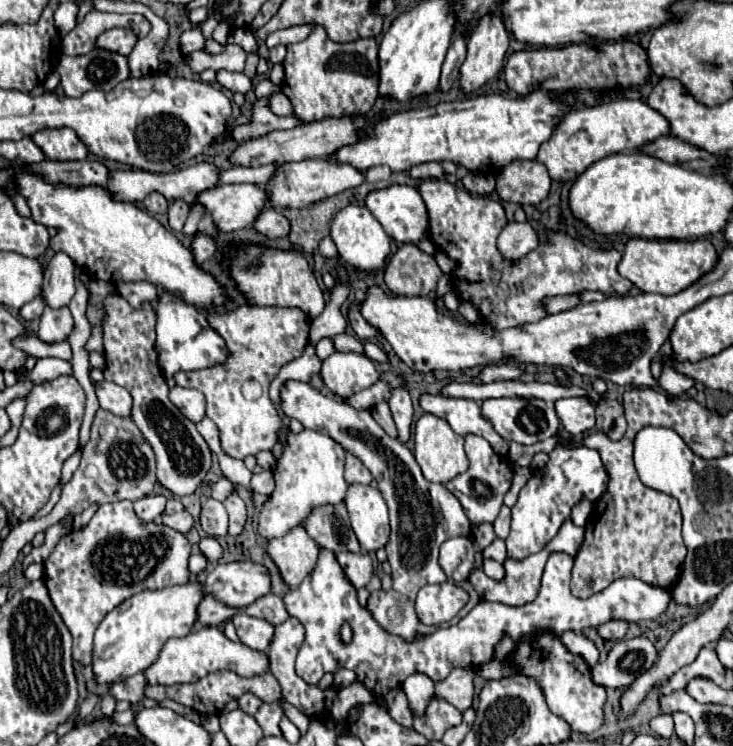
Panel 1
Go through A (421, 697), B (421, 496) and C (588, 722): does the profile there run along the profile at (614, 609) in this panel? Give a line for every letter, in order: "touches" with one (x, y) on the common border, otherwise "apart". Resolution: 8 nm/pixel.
A: touches (421, 674)
B: touches (393, 633)
C: touches (537, 632)

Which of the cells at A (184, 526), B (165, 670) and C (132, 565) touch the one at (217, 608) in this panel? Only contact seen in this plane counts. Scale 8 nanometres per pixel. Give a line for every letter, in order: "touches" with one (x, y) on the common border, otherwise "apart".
A: apart
B: touches (208, 625)
C: apart

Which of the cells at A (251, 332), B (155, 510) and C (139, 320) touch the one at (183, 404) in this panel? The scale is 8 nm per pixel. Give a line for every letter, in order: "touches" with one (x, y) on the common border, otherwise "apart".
A: touches (198, 391)
B: apart
C: touches (179, 409)

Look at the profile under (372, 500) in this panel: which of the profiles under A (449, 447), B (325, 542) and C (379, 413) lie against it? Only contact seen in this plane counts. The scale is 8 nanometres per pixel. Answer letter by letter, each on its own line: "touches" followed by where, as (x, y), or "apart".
A: apart
B: touches (351, 527)
C: apart

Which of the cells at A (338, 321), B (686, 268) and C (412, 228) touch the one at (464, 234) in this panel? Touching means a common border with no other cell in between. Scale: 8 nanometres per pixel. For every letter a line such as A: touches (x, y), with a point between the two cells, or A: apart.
A: apart
B: touches (619, 273)
C: touches (426, 210)

